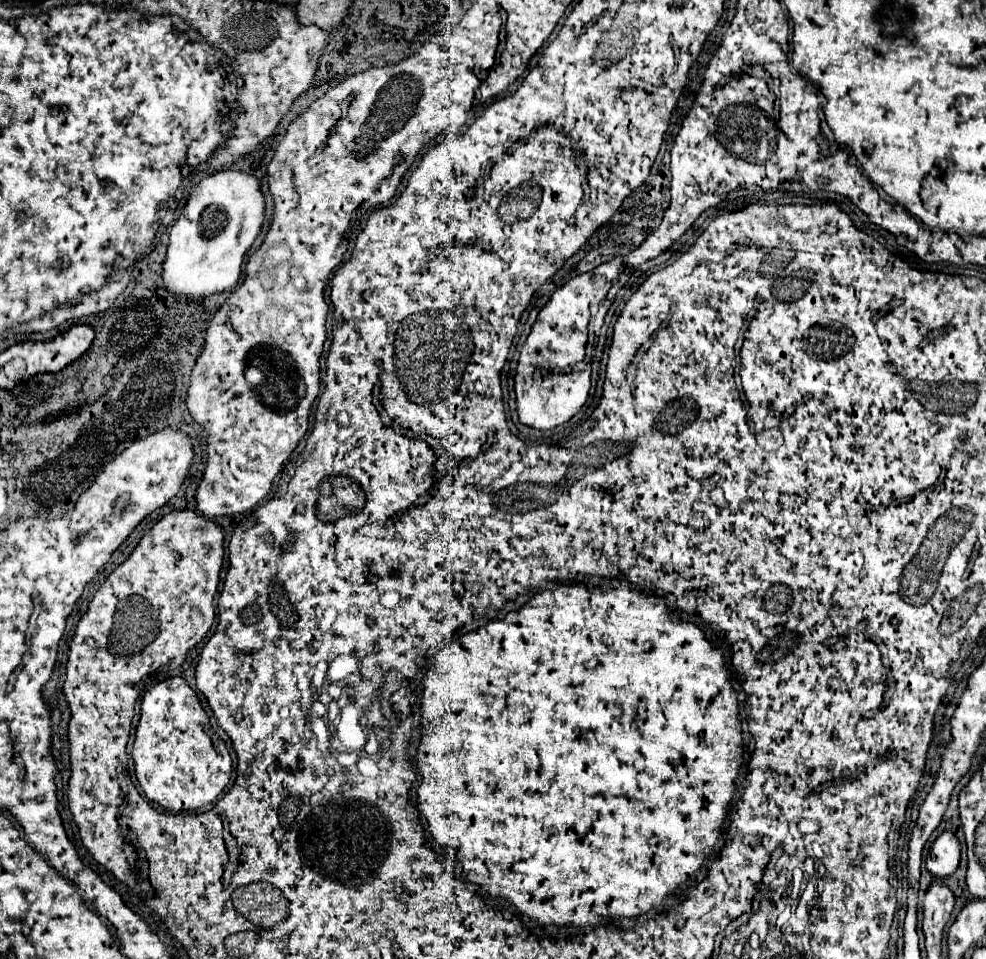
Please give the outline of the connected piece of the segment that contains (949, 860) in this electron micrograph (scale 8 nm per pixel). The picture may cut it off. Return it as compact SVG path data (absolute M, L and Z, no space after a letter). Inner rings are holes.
M945 830L935 838L927 856L927 868L935 878L945 878L953 874L959 866L959 840L951 830Z

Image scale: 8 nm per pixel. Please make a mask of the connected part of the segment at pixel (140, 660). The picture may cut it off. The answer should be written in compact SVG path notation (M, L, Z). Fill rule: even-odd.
M173 510L171 514L163 516L135 546L129 558L117 566L105 584L97 590L95 598L89 604L87 614L79 620L71 650L69 650L69 664L67 664L67 680L65 680L65 698L71 708L71 722L69 722L69 754L71 754L71 780L69 780L69 806L73 818L79 826L81 840L85 848L93 854L93 858L109 868L119 880L126 881L130 888L139 891L147 897L136 879L128 875L129 870L139 867L137 849L133 844L121 838L119 826L119 808L125 802L123 790L119 786L118 766L127 762L125 746L131 734L134 704L139 698L139 684L147 680L149 674L161 668L179 668L187 652L201 642L215 618L213 596L219 586L219 572L223 566L225 546L223 528L199 516L193 510Z

